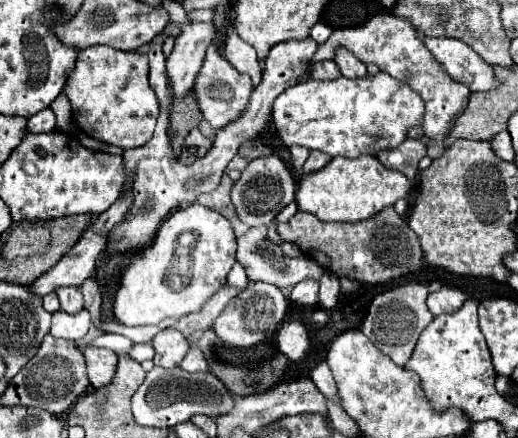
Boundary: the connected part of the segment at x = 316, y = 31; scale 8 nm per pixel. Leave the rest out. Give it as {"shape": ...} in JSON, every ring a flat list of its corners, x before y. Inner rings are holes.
{"shape":[[316,24,312,30,310,30,310,36,318,42,318,44,324,44,332,34,332,28,326,26,326,24]]}

